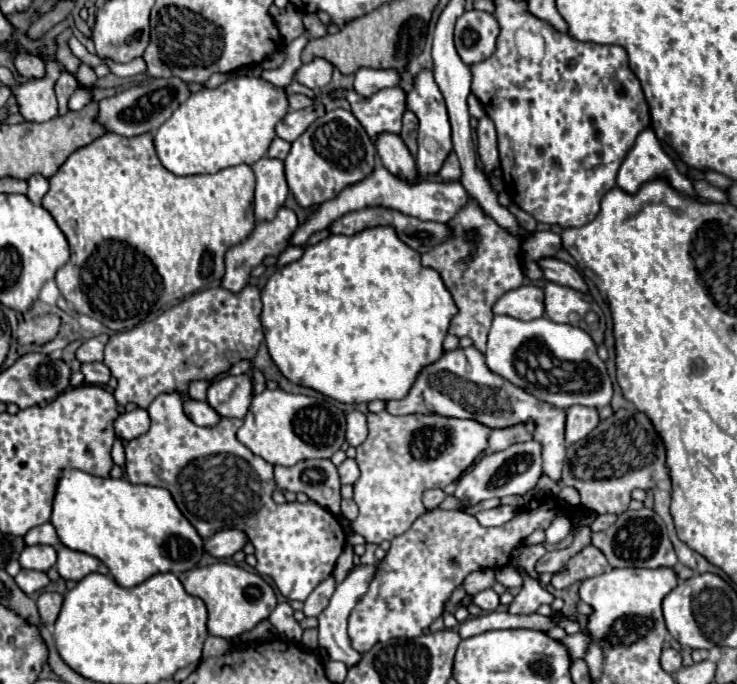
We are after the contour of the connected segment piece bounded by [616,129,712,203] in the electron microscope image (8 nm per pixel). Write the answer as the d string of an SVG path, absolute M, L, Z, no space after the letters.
M646 129L646 131L642 131L642 133L638 135L636 145L634 145L632 151L626 155L626 159L624 159L624 163L622 163L620 171L618 171L618 177L616 177L616 185L618 185L622 191L626 191L628 195L634 195L634 193L640 189L640 185L644 185L644 183L648 183L648 181L652 181L652 179L658 179L658 177L660 177L660 179L666 179L666 181L670 183L670 187L676 189L678 193L682 193L684 197L692 197L692 199L702 201L702 203L712 202L711 200L700 197L700 195L694 191L692 181L686 179L682 173L678 173L674 161L664 153L664 149L662 149L660 141L656 139L654 131L652 131L652 129Z

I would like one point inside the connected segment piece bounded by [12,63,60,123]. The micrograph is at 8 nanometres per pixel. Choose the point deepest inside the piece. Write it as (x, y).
(37, 100)

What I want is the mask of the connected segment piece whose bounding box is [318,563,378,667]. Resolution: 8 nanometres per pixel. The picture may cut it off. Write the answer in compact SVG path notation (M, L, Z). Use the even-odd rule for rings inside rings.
M376 563L374 565L356 565L356 567L352 567L352 571L348 573L348 577L336 587L336 591L334 591L328 607L318 615L318 623L320 623L318 625L318 631L320 631L318 641L320 641L320 647L328 653L330 659L344 661L348 667L352 667L352 663L360 661L360 653L354 651L352 645L350 645L350 639L348 639L348 633L346 633L346 623L348 623L348 617L350 617L350 611L354 609L354 605L366 595L368 585L374 579L376 569L378 569Z

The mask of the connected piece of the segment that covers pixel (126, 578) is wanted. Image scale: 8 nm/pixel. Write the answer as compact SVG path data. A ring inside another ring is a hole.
M78 469L62 471L54 495L50 523L54 525L62 545L100 559L110 569L116 583L120 583L122 587L140 585L156 573L172 571L174 575L178 575L192 569L204 555L204 539L196 533L188 519L184 519L172 495L162 487L134 485L128 479L94 477Z

